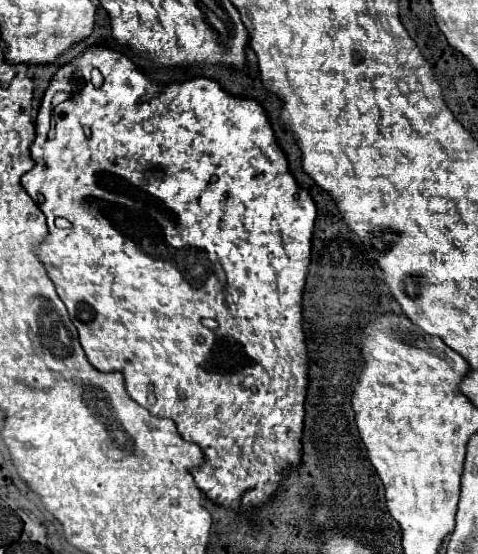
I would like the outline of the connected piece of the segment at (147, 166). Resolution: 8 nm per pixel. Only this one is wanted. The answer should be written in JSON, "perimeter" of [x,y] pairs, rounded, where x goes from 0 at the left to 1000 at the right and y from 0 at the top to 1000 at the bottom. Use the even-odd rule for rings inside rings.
{"perimeter":[[[190,85],[182,88],[169,103],[161,103],[153,114],[144,117],[132,117],[123,121],[115,143],[107,146],[103,161],[94,164],[90,171],[90,182],[86,182],[86,197],[82,197],[82,208],[77,208],[77,222],[73,222],[73,255],[69,255],[69,265],[65,265],[65,283],[73,291],[73,305],[65,305],[61,312],[52,312],[44,319],[44,334],[48,341],[56,345],[56,352],[77,366],[77,374],[94,384],[98,392],[98,410],[103,410],[103,424],[90,431],[90,439],[82,439],[82,446],[73,449],[73,460],[77,468],[94,478],[94,489],[103,496],[103,504],[111,507],[115,522],[119,522],[119,532],[128,536],[128,543],[136,547],[140,561],[144,561],[144,572],[153,579],[153,587],[161,590],[165,597],[165,616],[169,616],[169,626],[186,648],[186,655],[207,666],[207,670],[253,670],[257,673],[257,684],[262,684],[262,706],[270,709],[270,717],[278,724],[287,724],[295,735],[312,738],[320,749],[333,749],[333,753],[354,753],[370,764],[370,778],[383,792],[395,792],[404,800],[412,800],[429,821],[429,836],[421,843],[404,843],[400,847],[400,857],[412,872],[412,879],[450,908],[458,912],[471,912],[471,915],[483,915],[483,919],[500,919],[500,915],[533,915],[542,908],[554,908],[584,879],[584,868],[596,854],[596,847],[613,836],[626,836],[630,832],[630,785],[634,785],[634,753],[638,753],[638,738],[634,738],[634,727],[638,727],[638,706],[642,706],[642,630],[638,630],[638,605],[634,605],[634,576],[630,576],[630,529],[634,529],[634,518],[638,518],[638,496],[642,496],[642,486],[646,486],[646,460],[651,460],[651,424],[655,424],[655,403],[659,403],[659,384],[663,384],[663,374],[655,366],[655,359],[646,356],[646,348],[634,341],[621,338],[621,327],[613,323],[613,316],[605,312],[600,305],[600,287],[596,287],[596,276],[584,269],[575,247],[571,247],[571,233],[567,233],[567,222],[559,215],[559,204],[550,200],[550,193],[529,182],[529,179],[500,179],[500,175],[487,175],[479,168],[471,168],[454,146],[446,143],[429,143],[429,139],[412,139],[412,143],[400,143],[400,146],[383,146],[379,153],[324,153],[303,132],[295,132],[278,110],[249,96],[249,92],[236,92],[236,88],[224,88],[224,85]],[[195,125],[207,125],[211,135],[215,135],[215,153],[211,157],[195,157],[190,150],[190,128]],[[123,164],[136,164],[149,171],[149,179],[140,179],[136,186],[123,186],[107,197],[107,182],[115,175],[115,168]],[[119,395],[140,395],[149,403],[149,410],[140,413],[128,413],[115,406]],[[467,486],[471,493],[471,511],[462,511],[454,504],[454,489]],[[425,576],[450,576],[454,579],[454,594],[433,594],[421,579]],[[513,901],[521,901],[521,912],[500,912],[508,908]]]}

